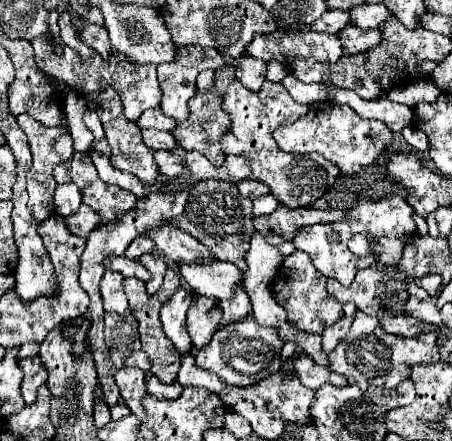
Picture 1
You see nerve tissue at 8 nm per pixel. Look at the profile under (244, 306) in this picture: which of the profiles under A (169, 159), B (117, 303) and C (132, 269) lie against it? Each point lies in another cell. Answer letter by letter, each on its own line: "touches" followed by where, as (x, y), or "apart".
A: apart
B: apart
C: apart

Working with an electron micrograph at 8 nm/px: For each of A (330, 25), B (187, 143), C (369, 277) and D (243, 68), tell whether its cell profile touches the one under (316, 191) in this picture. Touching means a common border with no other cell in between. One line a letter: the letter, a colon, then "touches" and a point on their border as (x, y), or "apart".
A: apart
B: touches (229, 115)
C: apart
D: touches (249, 88)

